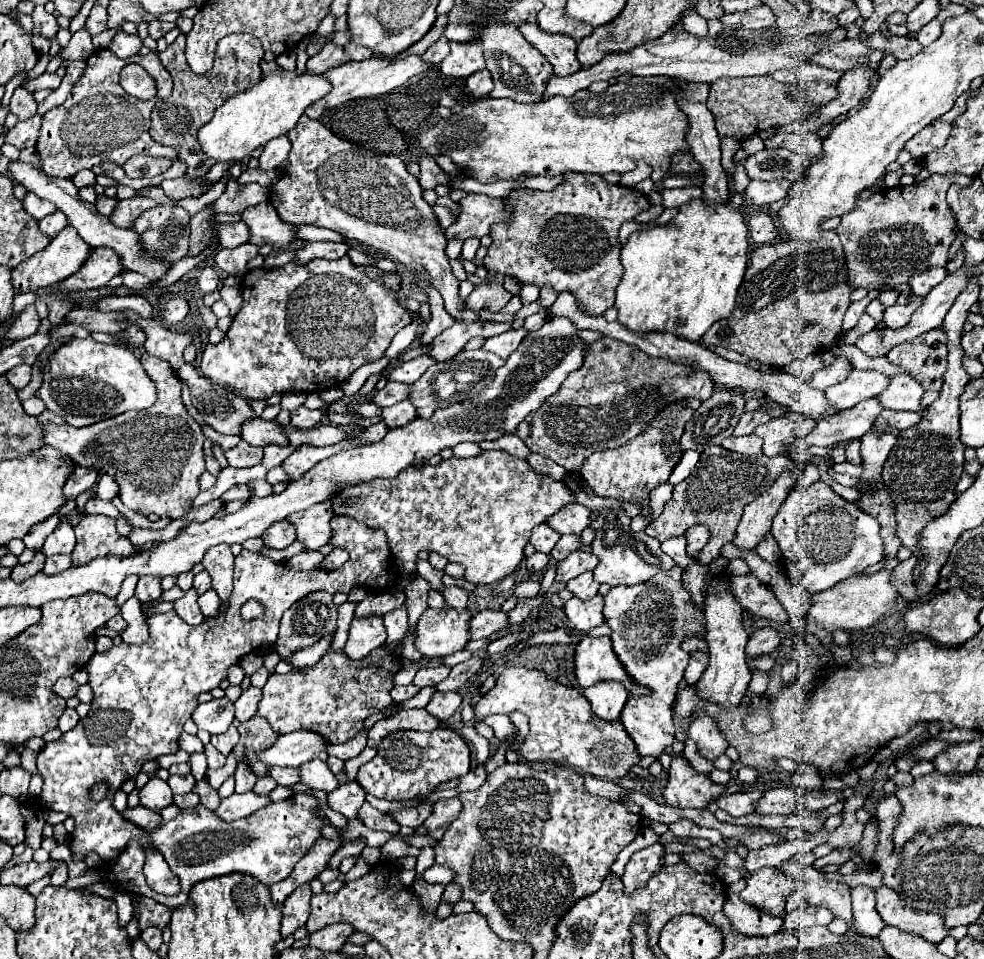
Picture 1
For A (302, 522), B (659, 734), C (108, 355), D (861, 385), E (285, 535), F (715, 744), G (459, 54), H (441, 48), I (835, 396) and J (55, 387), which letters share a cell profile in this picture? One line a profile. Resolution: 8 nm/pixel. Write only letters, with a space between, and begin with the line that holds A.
A
B
C J
D I
E
F
G
H

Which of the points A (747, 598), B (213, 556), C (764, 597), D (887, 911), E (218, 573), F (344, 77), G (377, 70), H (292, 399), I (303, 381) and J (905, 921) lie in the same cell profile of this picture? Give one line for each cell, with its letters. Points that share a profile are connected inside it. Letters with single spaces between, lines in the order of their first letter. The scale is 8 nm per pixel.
A C
B E
D J
F G
H
I

